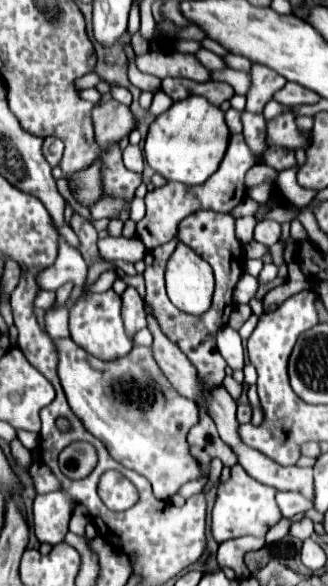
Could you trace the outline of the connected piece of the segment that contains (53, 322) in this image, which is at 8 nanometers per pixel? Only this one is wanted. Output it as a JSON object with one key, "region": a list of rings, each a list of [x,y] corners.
{"region":[[[66,304],[62,306],[52,306],[50,310],[46,310],[46,332],[52,336],[52,338],[66,338],[70,336],[68,332],[68,308]]]}

